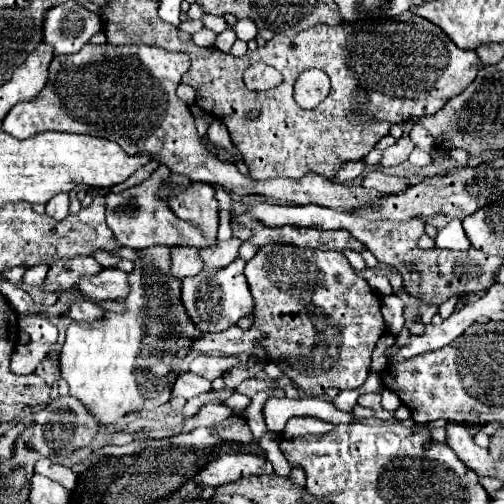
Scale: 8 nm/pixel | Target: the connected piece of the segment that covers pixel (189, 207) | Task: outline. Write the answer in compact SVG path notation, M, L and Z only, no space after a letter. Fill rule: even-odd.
M193 182L185 190L171 188L171 196L167 198L167 204L181 220L189 220L201 226L207 238L217 236L219 210L217 210L213 186L203 182Z

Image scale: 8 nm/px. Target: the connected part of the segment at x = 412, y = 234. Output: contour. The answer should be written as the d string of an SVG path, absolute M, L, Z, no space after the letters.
M233 200L231 214L251 214L261 224L267 226L311 226L321 230L347 230L353 238L363 242L377 260L395 266L403 274L403 286L409 294L425 300L427 304L443 304L453 294L469 294L469 292L485 292L493 284L493 274L503 264L501 256L491 256L481 250L469 248L467 252L451 252L451 250L419 250L417 238L423 234L423 220L405 220L405 222L393 222L393 220L367 220L359 214L345 214L335 212L331 208L319 208L315 204L305 206L279 206L279 204L267 204L267 202L243 202Z

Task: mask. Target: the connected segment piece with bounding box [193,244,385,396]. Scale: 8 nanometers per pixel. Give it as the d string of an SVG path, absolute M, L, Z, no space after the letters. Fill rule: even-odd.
M265 244L247 262L245 276L249 288L255 290L255 324L251 330L233 326L221 334L203 334L197 346L193 346L195 352L251 354L253 346L263 346L267 356L283 366L303 364L303 368L293 368L285 376L297 382L307 396L323 396L327 388L355 390L363 386L369 376L371 352L385 332L385 322L377 292L353 272L341 252ZM265 318L267 322L259 322Z

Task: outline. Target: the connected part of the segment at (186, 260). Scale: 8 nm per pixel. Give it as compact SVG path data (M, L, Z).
M173 248L171 260L171 274L177 278L195 276L203 270L203 264L199 264L199 248Z

